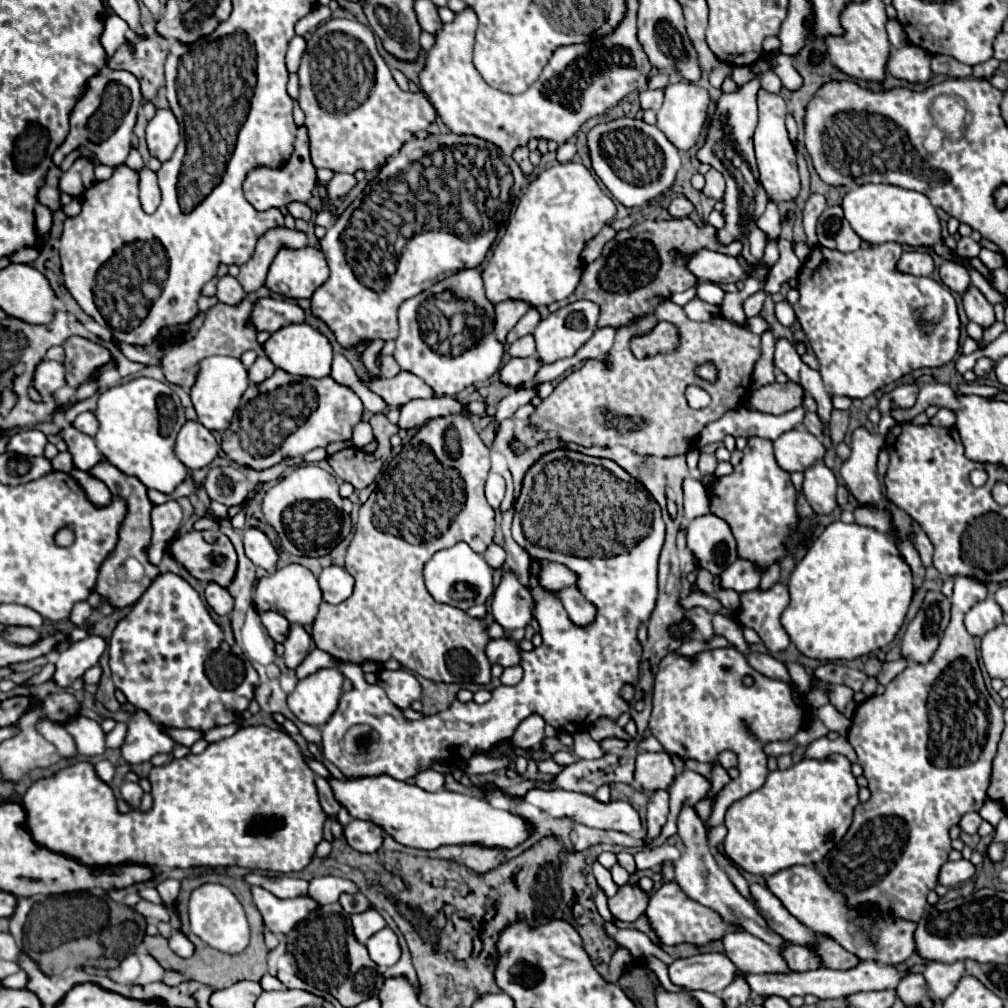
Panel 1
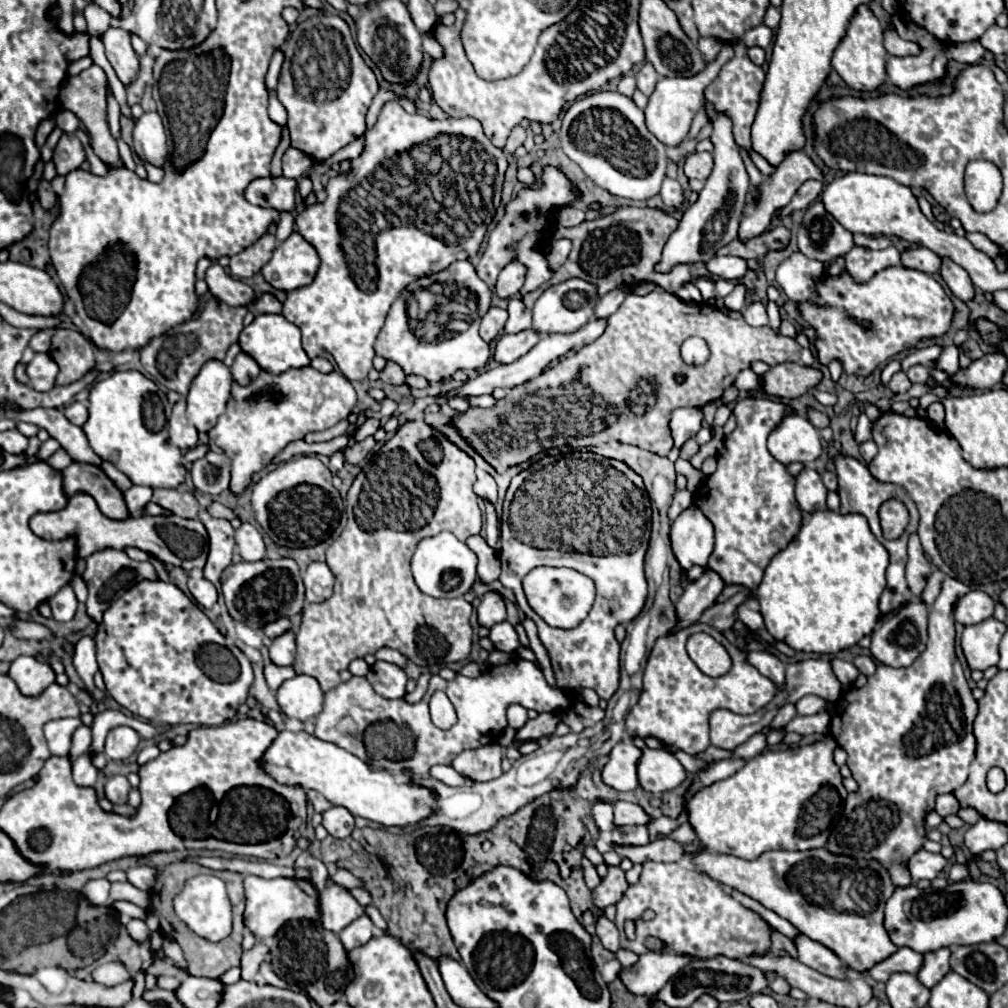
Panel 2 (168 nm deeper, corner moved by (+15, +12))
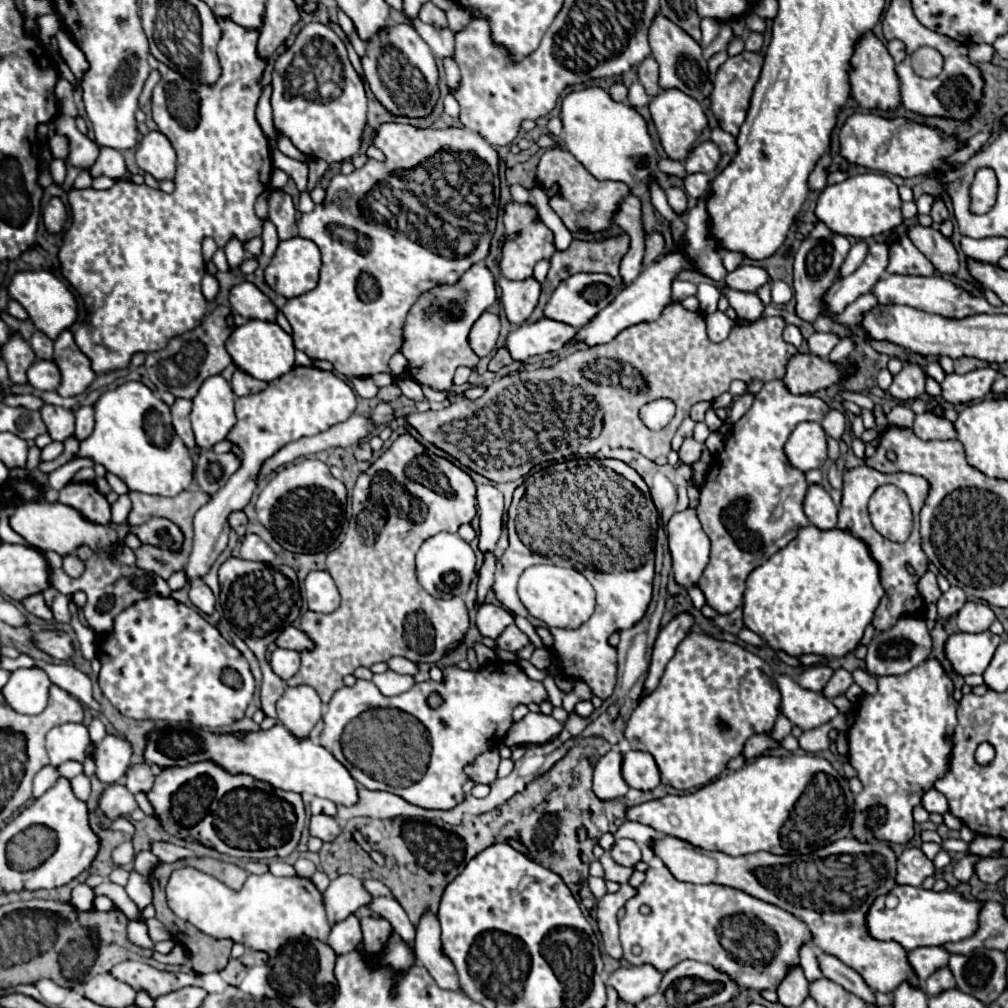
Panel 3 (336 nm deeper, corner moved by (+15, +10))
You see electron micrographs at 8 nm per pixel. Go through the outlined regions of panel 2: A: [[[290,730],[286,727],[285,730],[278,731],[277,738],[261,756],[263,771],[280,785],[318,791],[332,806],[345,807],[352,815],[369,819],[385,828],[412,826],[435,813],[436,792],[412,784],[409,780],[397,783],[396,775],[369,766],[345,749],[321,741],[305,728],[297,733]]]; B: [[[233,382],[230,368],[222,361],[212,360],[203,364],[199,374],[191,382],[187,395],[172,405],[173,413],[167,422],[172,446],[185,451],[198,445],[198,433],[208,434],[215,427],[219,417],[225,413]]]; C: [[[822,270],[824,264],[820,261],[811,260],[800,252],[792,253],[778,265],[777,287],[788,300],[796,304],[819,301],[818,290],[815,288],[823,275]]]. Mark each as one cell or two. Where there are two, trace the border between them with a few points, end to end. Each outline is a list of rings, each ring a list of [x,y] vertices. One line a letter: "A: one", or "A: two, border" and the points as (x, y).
A: one
B: two, border (183, 397), (185, 416), (198, 432)
C: one

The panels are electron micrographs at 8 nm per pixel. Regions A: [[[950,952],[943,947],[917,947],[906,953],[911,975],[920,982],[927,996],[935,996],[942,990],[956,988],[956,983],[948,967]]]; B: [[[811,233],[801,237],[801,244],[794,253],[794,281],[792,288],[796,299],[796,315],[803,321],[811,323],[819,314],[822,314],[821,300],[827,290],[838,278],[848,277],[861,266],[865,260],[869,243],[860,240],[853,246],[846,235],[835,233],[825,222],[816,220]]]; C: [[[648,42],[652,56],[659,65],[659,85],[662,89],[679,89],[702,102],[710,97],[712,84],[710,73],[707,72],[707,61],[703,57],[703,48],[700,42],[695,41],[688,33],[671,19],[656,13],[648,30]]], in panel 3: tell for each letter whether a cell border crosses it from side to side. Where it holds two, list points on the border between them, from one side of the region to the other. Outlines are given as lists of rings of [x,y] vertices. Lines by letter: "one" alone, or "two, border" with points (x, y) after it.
A: two, border (947, 966), (940, 965), (923, 982), (923, 986)
B: two, border (852, 246), (838, 266), (838, 277)
C: one

